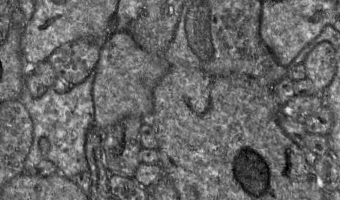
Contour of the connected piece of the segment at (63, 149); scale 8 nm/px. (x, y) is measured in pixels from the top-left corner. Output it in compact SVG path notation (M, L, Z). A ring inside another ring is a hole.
M95 69L80 84L72 86L65 93L58 93L52 87L46 88L38 98L31 95L26 84L23 85L19 101L26 107L32 121L32 145L24 162L24 172L42 160L52 162L58 171L67 178L89 171L85 154L86 134L94 126L93 82ZM41 138L49 141L49 150L42 152L39 146Z

